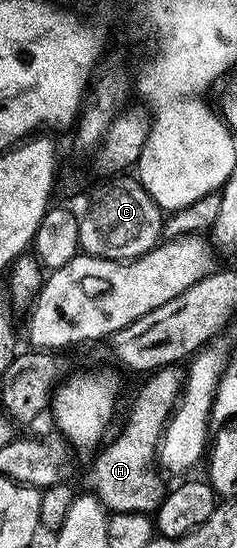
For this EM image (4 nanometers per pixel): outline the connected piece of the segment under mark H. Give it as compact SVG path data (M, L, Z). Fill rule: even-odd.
M176 367L157 369L151 374L145 380L148 382L137 393L132 403L132 410L128 413L128 422L125 423L120 434L99 450L101 453L97 455L96 462L88 473L88 485L92 488L89 490L91 496L98 498L104 508L112 513L152 515L162 503L166 485L160 482L161 474L158 472L160 435L168 426L172 410L180 400L184 378L185 374Z

